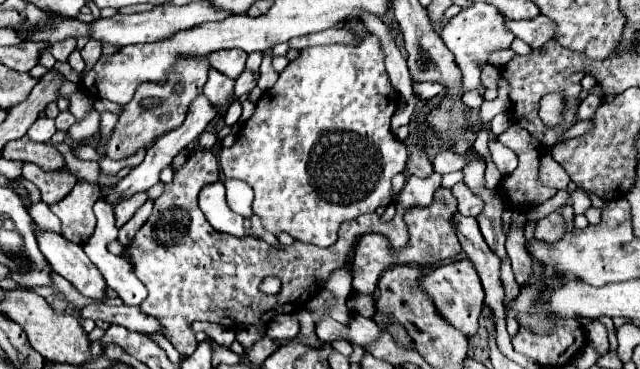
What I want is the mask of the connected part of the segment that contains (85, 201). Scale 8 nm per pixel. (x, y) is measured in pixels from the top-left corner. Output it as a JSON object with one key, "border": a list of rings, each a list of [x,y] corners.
{"border":[[[79,179],[67,199],[55,203],[51,211],[61,219],[63,237],[75,241],[87,241],[91,237],[91,213],[99,197],[99,187],[91,181]]]}

